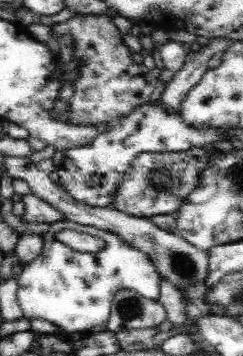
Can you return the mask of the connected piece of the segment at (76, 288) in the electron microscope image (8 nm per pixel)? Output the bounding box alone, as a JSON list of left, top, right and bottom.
[17,219,163,336]

